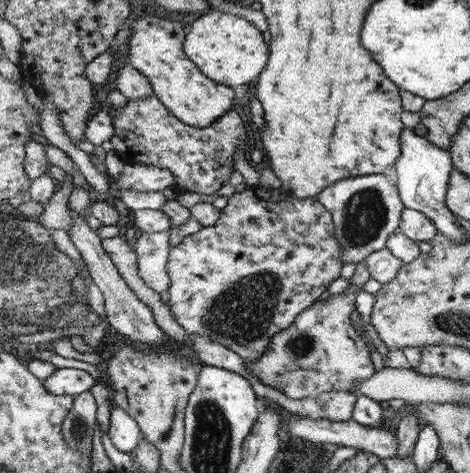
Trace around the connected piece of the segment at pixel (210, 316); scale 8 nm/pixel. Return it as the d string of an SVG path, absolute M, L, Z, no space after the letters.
M251 186L243 192L233 193L228 198L227 205L222 209L222 216L213 226L203 227L197 233L186 236L177 246L170 248L167 261L170 298L167 305L177 322L189 335L195 334L195 336L211 338L213 342L235 350L241 358L261 356L270 349L273 338L289 328L297 320L298 315L314 305L319 300L319 296L329 288L329 284L339 278L339 272L343 266L343 253L342 246L335 236L333 215L323 206L323 203L311 197L297 198L282 188L270 189Z

